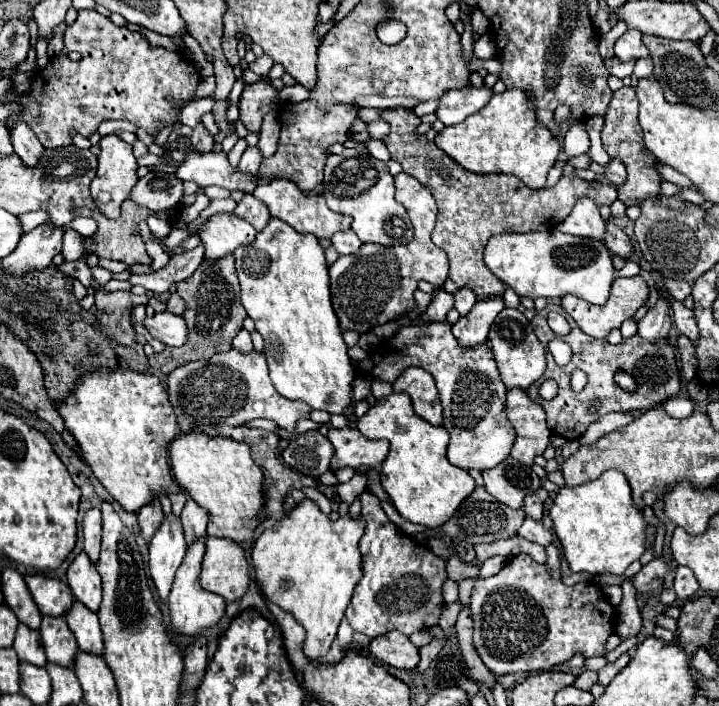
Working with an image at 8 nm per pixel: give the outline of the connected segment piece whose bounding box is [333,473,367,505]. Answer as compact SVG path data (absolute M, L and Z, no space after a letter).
M357 473L351 481L347 481L347 483L337 483L337 485L333 485L333 487L335 487L339 499L341 499L343 503L351 505L351 503L365 491L365 485L367 485L365 475L363 475L363 473Z

